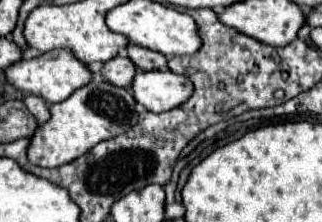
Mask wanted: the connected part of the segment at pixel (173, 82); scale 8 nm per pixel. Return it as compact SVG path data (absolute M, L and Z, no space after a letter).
M152 70L136 74L132 92L136 102L146 110L168 112L172 108L178 108L192 96L194 84L188 76L180 76L170 70Z

